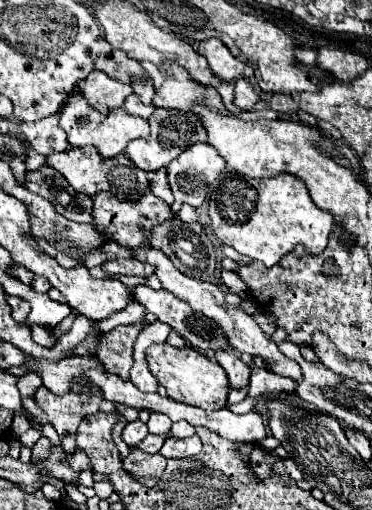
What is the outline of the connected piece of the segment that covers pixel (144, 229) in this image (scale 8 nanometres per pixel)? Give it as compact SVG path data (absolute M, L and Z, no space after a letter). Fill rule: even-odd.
M101 192L93 200L95 200L95 204L93 204L95 222L93 224L103 226L105 232L109 232L113 236L113 240L123 244L123 246L127 246L127 244L129 246L139 246L143 240L149 240L149 232L155 224L161 224L161 222L167 222L167 220L173 218L173 212L171 212L169 204L165 204L161 198L157 198L149 192L145 196L139 196L137 202L121 202L109 192ZM145 206L149 206L149 212L145 212Z

